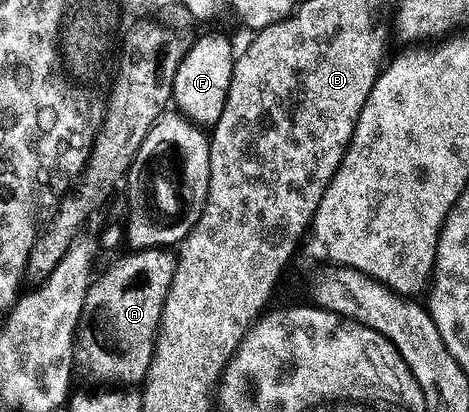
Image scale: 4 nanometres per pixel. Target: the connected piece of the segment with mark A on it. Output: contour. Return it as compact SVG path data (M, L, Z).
M170 248L141 249L128 254L92 280L75 342L76 366L83 368L85 376L105 381L109 387L139 387L146 382L177 260Z

